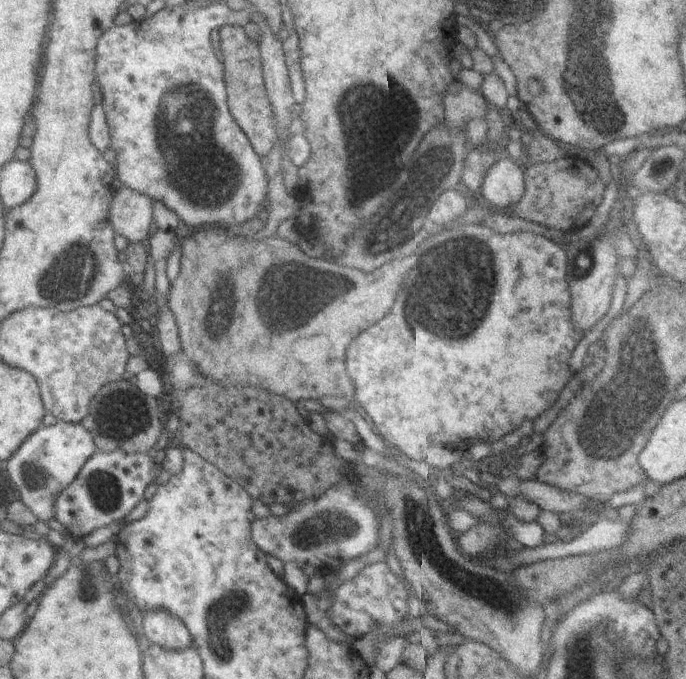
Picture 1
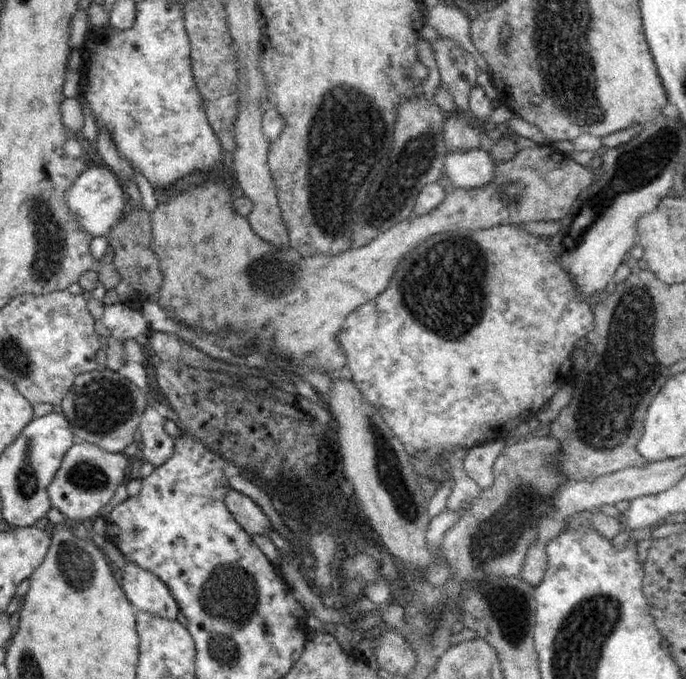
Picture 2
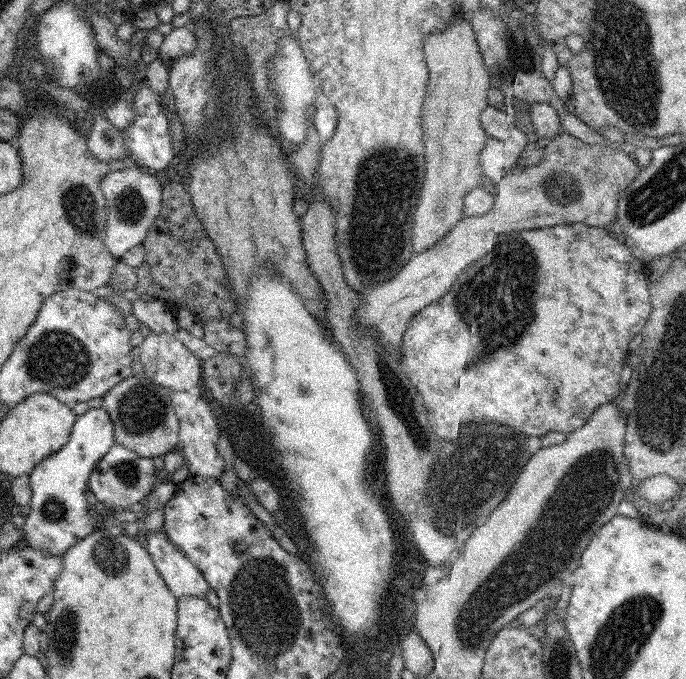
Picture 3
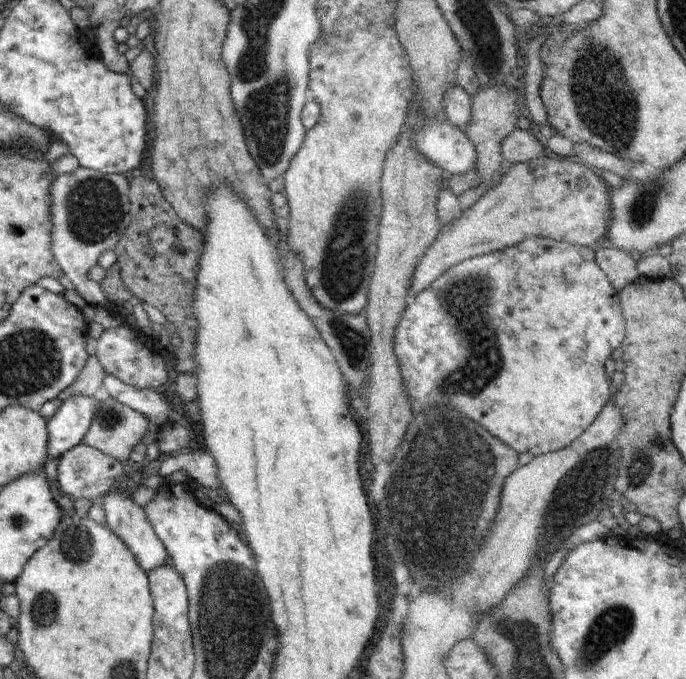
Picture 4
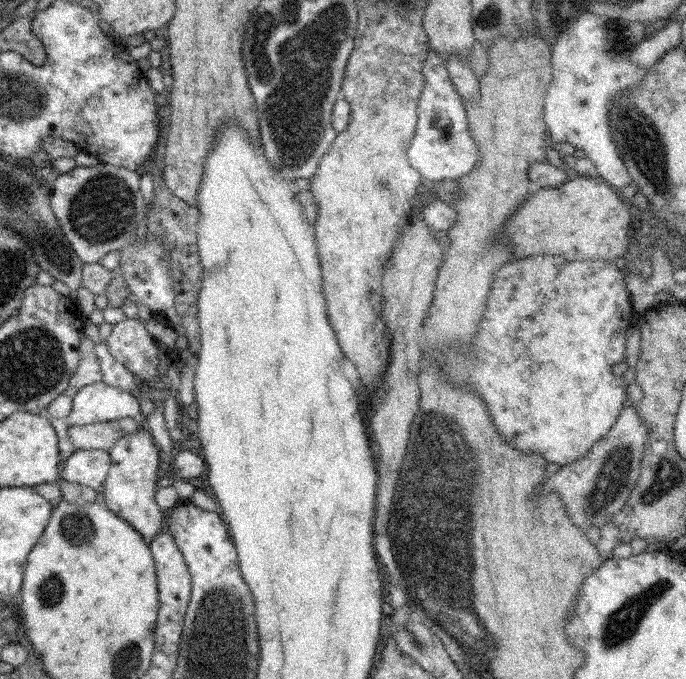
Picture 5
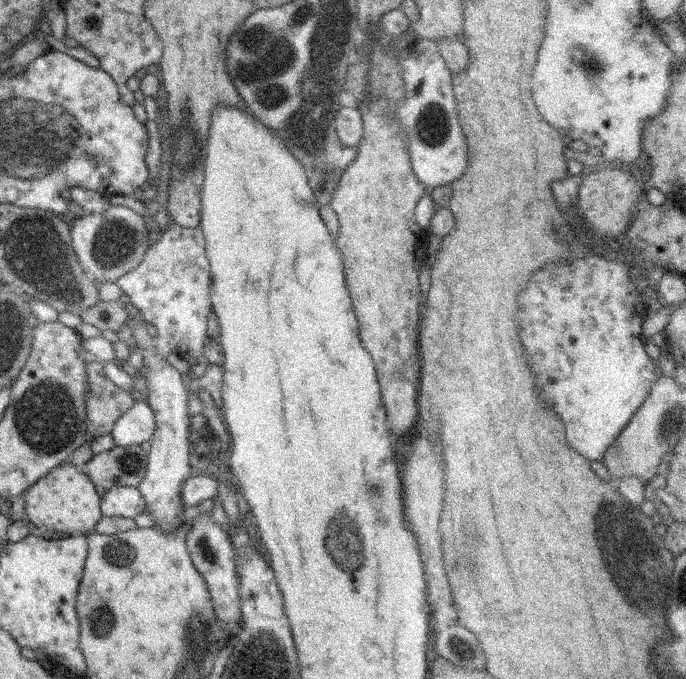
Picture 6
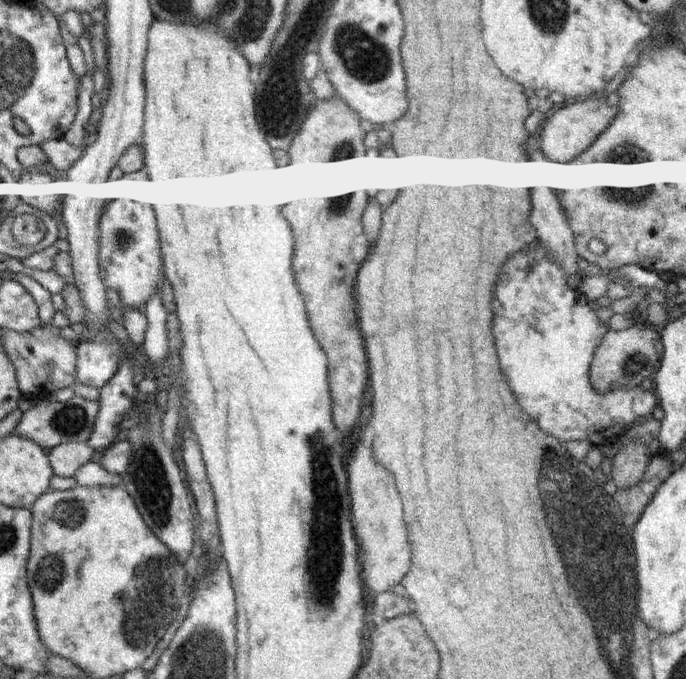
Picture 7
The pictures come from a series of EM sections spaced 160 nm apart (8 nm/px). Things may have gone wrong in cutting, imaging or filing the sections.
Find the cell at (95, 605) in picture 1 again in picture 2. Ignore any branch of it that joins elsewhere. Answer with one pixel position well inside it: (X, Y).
(72, 667)

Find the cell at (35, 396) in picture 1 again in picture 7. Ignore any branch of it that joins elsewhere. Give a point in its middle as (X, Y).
(16, 471)

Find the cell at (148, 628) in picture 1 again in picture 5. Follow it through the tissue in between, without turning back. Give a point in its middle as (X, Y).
(131, 491)

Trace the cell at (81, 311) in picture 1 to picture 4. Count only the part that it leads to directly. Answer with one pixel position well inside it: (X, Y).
(38, 353)

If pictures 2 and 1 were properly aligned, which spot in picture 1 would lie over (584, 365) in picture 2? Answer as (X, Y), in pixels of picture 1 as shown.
(599, 374)

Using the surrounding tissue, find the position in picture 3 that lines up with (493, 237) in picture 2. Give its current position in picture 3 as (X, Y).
(542, 234)

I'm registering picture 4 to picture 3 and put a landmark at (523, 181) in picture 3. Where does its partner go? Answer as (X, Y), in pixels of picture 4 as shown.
(494, 199)

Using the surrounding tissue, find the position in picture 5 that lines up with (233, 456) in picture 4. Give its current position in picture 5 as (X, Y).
(238, 459)

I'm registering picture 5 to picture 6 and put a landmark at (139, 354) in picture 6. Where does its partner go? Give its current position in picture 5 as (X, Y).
(118, 321)

